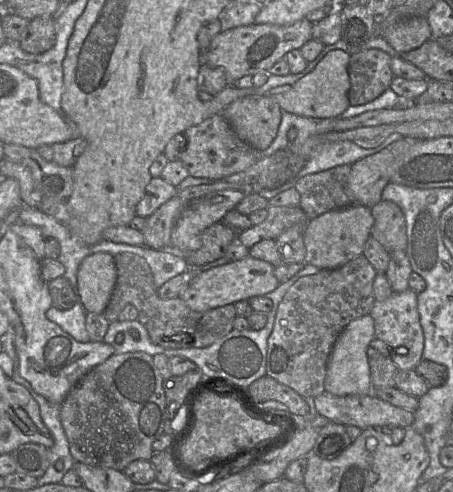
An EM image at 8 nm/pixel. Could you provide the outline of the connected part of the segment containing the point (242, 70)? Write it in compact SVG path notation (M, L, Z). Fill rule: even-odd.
M305 18L290 25L251 24L220 31L215 35L208 50L203 54L203 62L222 68L228 84L245 75L255 75L268 71L277 61L294 49L300 49L312 39L313 23Z

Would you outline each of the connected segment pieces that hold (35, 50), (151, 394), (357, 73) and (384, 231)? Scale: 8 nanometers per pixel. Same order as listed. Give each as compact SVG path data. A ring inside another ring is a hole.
M36 17L28 22L25 32L19 39L20 48L31 54L41 54L54 46L55 37L55 18Z
M142 352L113 354L88 371L59 409L69 450L75 461L123 471L134 460L150 461L152 443L164 434L166 396L153 356Z
M379 49L351 54L348 64L350 106L371 102L390 88L395 77L391 69L391 59L391 55Z
M382 199L370 209L374 218L371 236L388 252L406 250L406 221L401 208L392 201Z

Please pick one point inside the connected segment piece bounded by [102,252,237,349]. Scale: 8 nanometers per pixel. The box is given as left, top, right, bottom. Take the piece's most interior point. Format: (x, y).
(170, 323)

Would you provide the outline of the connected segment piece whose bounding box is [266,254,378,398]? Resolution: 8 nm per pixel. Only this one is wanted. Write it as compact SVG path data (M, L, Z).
M361 254L340 267L334 269L322 269L316 274L304 276L297 280L286 292L277 308L273 330L267 340L266 376L269 376L277 382L290 387L303 398L315 398L318 395L322 394L325 391L324 387L327 360L337 337L351 321L360 318L364 315L370 314L370 311L376 301L373 292L373 282L377 273L378 272L367 260L367 258L363 254Z

